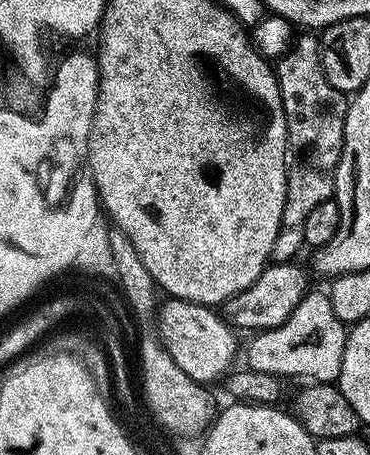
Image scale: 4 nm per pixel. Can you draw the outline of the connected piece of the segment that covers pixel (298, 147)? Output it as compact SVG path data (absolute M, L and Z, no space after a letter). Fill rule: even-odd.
M303 34L294 41L293 47L278 57L274 65L275 76L279 80L281 90L281 102L285 110L285 122L287 123L287 155L294 158L290 161L287 170L287 197L285 198L285 210L283 211L283 224L279 227L277 242L273 242L271 260L277 264L286 264L296 259L299 251L304 251L303 235L305 234L305 222L309 214L321 202L332 199L335 195L335 167L339 165L339 159L343 153L343 131L345 130L345 114L349 103L348 97L338 92L325 78L323 63L319 61L319 42L314 35Z

